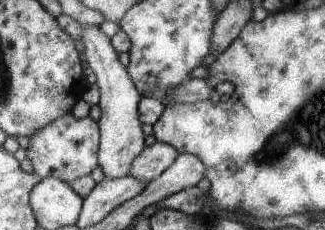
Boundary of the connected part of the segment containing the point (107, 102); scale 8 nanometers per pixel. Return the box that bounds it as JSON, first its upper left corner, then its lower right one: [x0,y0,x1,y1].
[82,25,145,180]

